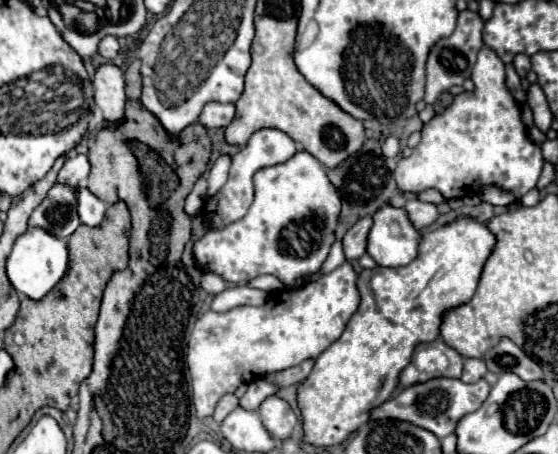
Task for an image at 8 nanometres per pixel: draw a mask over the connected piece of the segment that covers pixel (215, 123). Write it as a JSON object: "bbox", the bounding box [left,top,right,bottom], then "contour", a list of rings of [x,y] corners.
{"bbox":[199,102,235,128],"contour":[[[209,102],[203,108],[203,114],[199,122],[205,128],[227,128],[231,120],[235,118],[235,104],[219,104],[219,102]]]}

